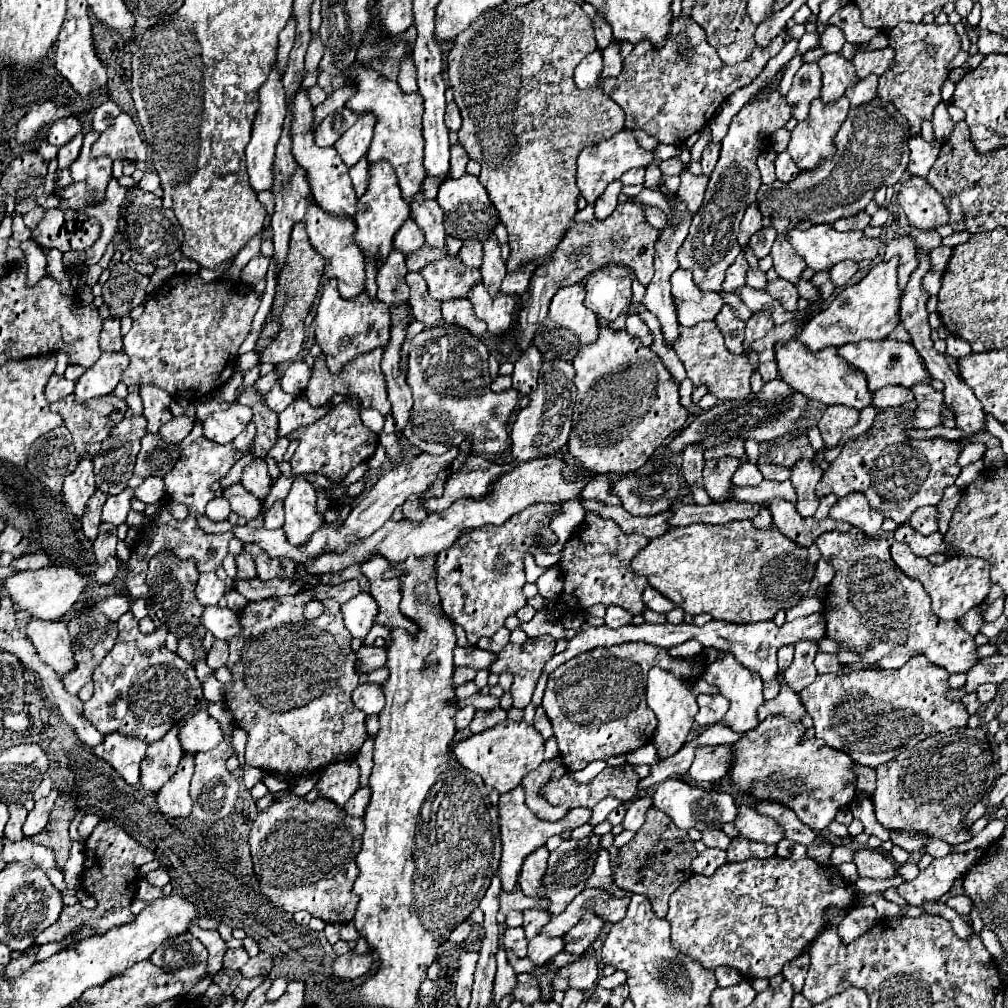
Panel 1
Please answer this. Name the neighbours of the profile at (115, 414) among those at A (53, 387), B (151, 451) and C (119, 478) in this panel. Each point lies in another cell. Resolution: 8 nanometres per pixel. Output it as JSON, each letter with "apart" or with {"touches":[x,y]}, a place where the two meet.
{"A":{"touches":[60,399]},"B":"apart","C":{"touches":[108,436]}}

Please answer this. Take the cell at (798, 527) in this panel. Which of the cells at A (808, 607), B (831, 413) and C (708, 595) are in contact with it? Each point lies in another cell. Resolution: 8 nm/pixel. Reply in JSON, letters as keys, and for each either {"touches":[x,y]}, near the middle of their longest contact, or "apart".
{"A":"apart","B":"apart","C":{"touches":[788,537]}}

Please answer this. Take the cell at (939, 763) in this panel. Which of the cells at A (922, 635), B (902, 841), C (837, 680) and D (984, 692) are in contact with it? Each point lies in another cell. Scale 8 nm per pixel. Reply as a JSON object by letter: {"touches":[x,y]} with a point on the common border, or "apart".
{"A":"apart","B":{"touches":[911,831]},"C":{"touches":[919,743]},"D":"apart"}

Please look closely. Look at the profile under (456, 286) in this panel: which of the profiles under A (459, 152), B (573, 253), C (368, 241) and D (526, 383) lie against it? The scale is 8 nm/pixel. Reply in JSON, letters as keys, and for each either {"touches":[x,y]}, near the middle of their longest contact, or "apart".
{"A":"apart","B":"apart","C":"apart","D":"apart"}

